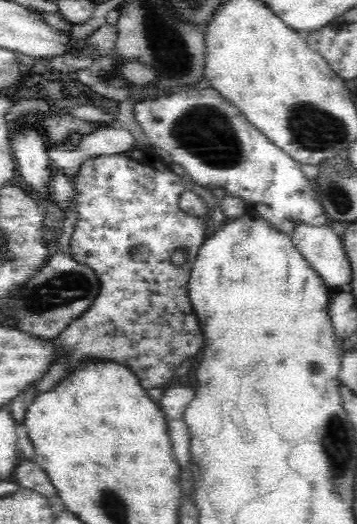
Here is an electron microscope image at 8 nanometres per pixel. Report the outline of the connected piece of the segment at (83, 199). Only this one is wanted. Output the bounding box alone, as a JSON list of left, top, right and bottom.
[37,151,209,394]

